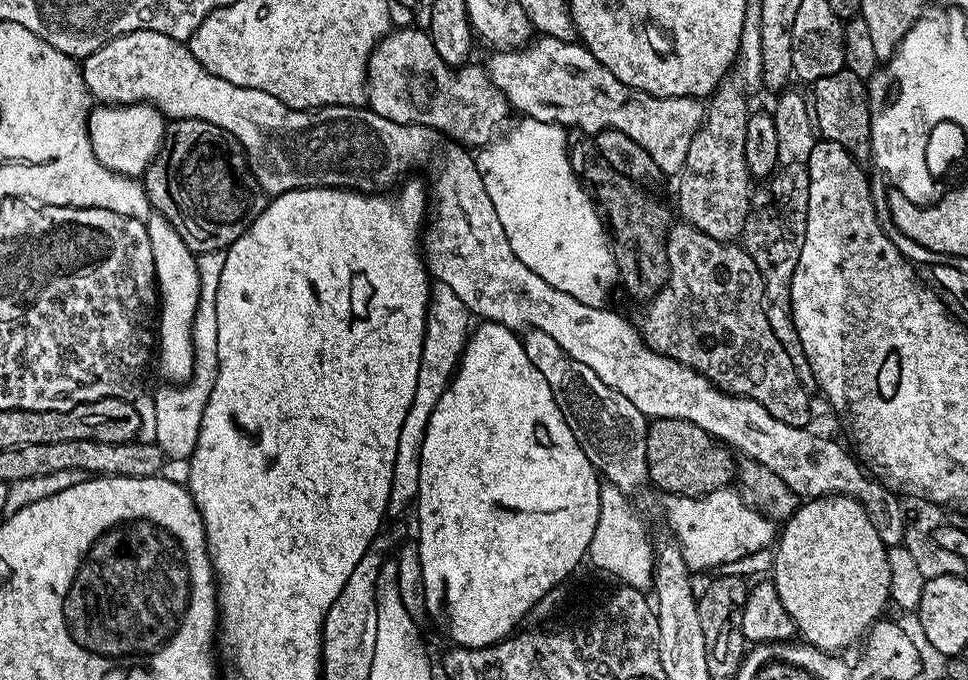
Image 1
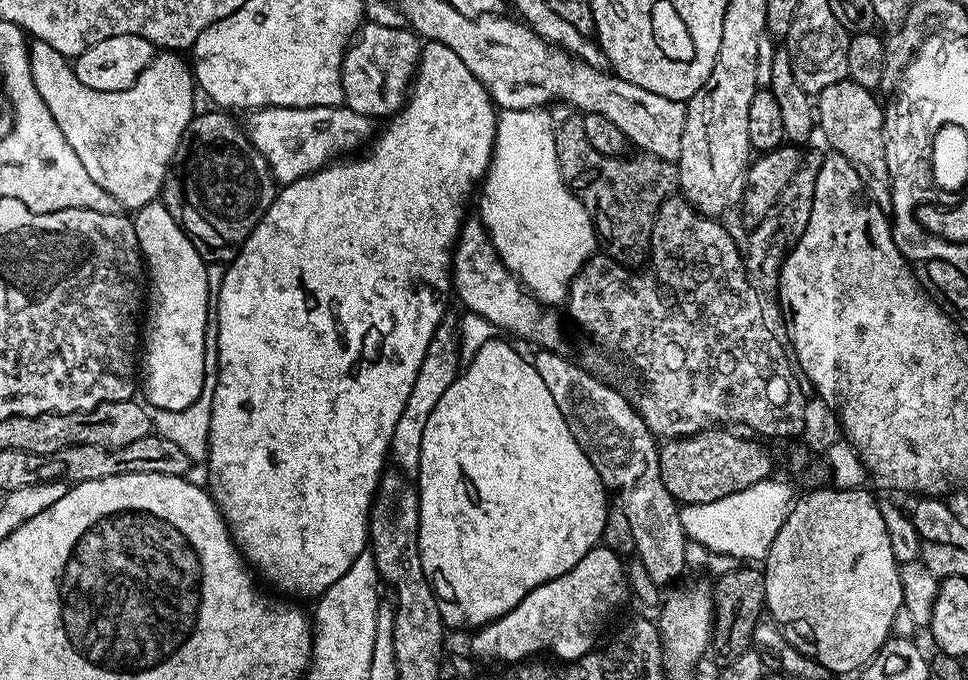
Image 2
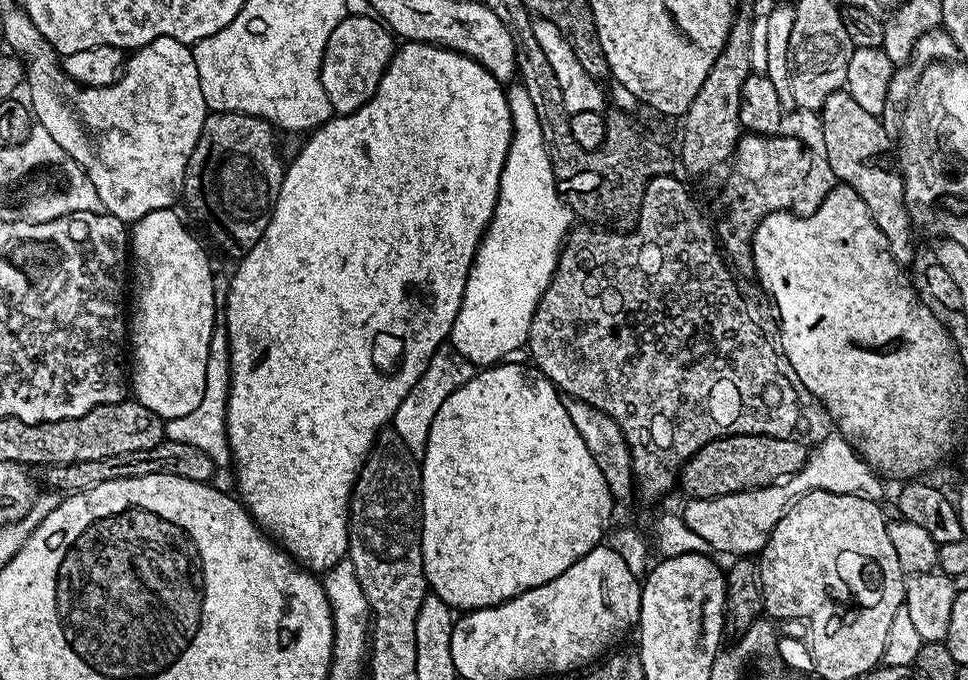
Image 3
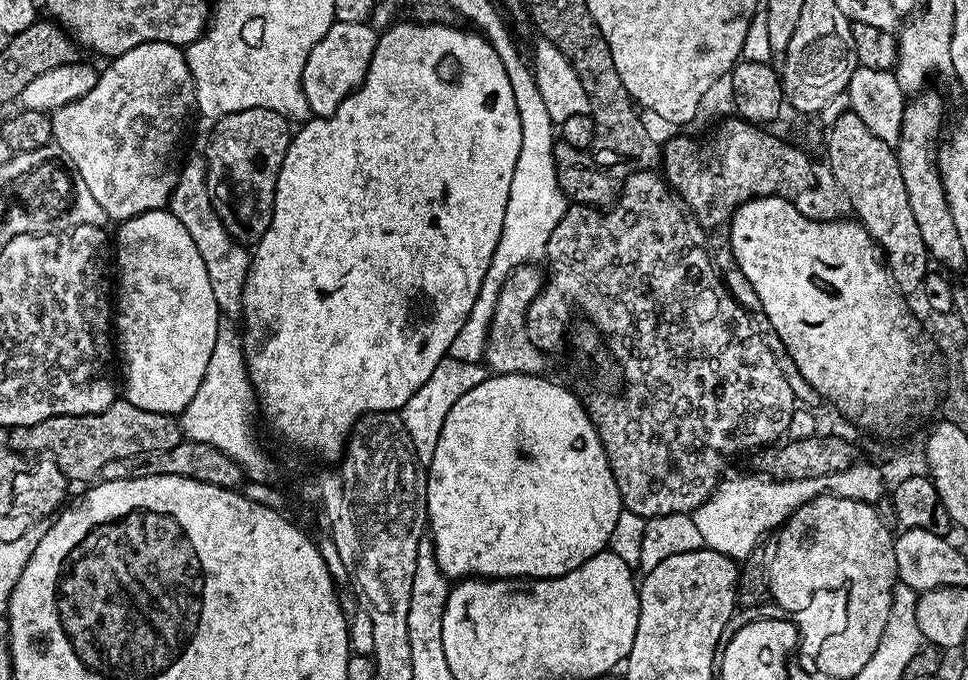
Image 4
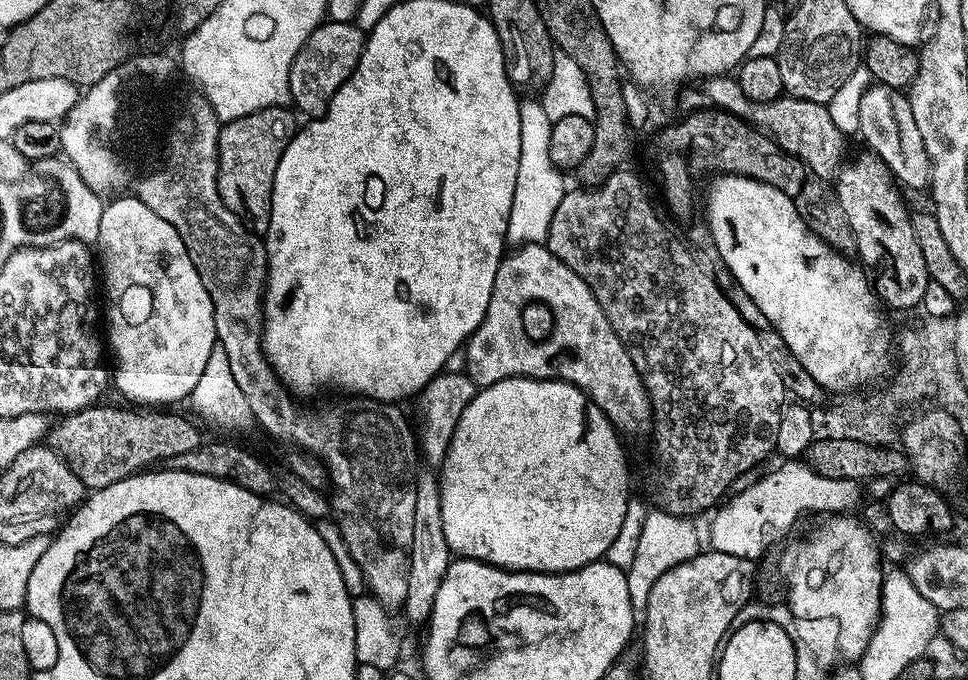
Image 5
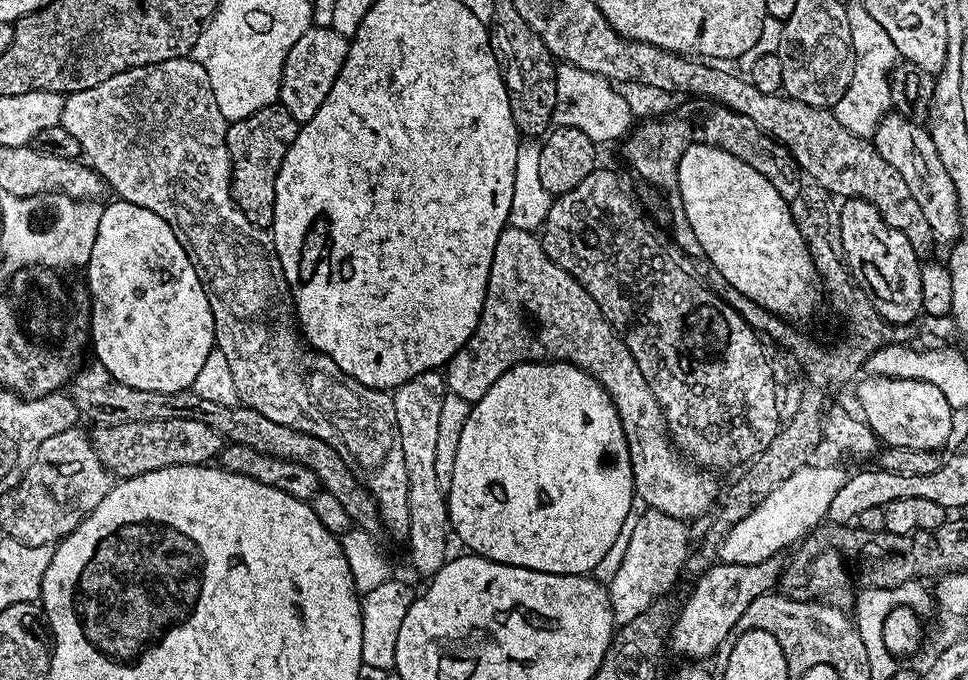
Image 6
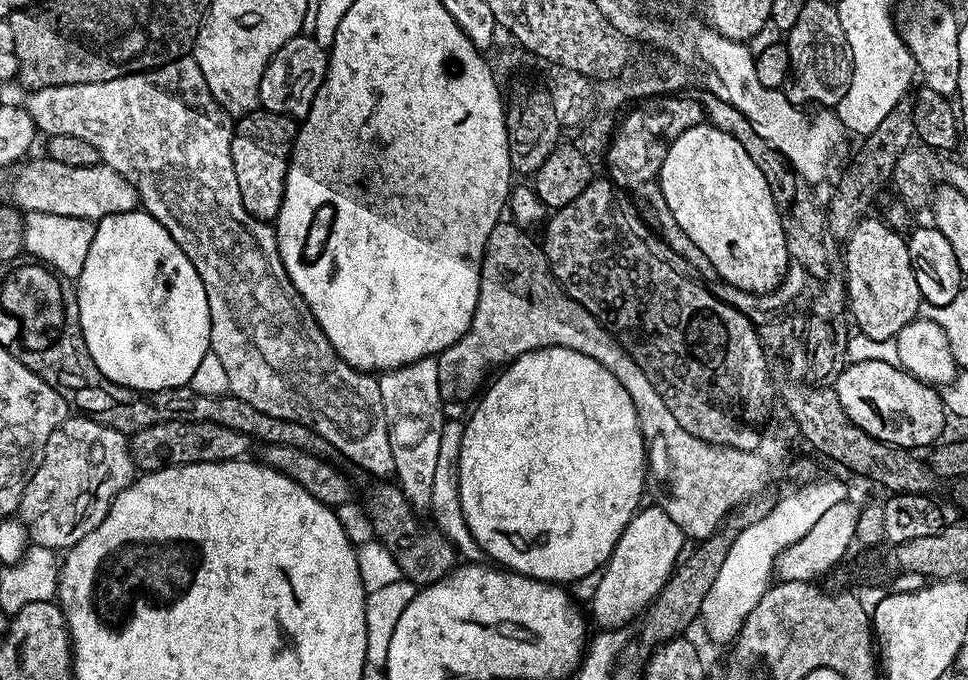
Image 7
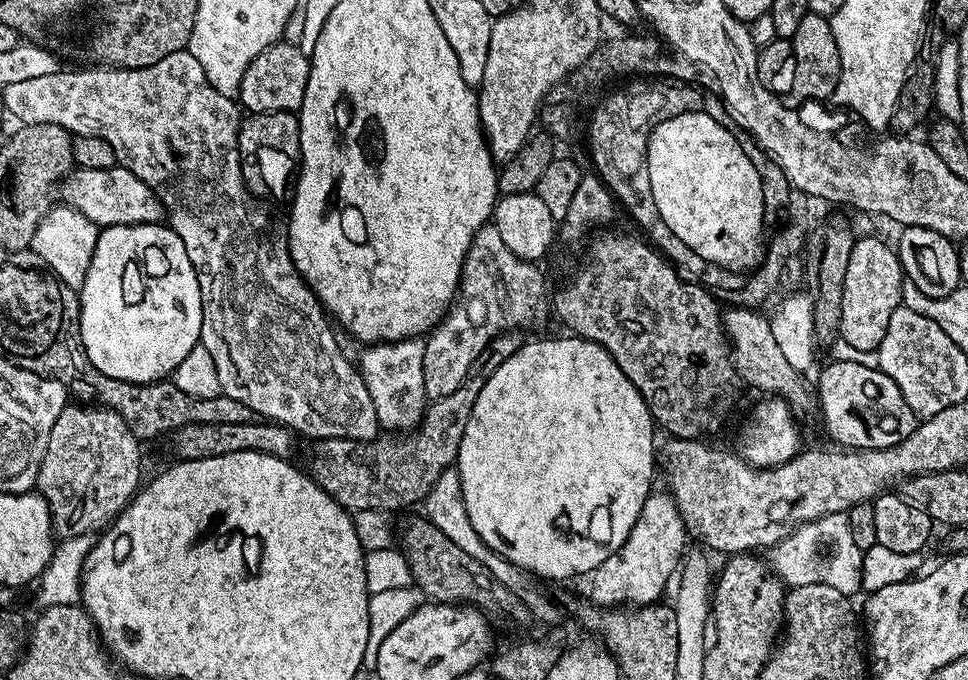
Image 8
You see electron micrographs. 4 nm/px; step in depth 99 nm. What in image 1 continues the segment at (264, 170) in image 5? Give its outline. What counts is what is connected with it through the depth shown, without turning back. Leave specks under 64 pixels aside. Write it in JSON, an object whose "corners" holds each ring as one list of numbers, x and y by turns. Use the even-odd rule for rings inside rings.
{"corners":[[198,118,168,120,165,123,160,153,144,171,142,183,154,212,166,218,166,222,196,254,231,248,245,228,249,228,258,218,258,214,262,214,266,203,266,194,254,178,251,166,246,163,240,143,226,130]]}

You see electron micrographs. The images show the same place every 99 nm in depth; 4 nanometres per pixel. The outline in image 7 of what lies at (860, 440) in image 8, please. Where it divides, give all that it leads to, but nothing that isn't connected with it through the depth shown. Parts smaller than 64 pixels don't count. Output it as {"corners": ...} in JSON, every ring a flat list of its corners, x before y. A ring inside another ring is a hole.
{"corners":[[864,361,848,364,838,375,835,390,848,421,866,435,887,444,909,450,927,449,935,445,945,431,946,411,941,393,935,387,925,386,923,381,895,363]]}

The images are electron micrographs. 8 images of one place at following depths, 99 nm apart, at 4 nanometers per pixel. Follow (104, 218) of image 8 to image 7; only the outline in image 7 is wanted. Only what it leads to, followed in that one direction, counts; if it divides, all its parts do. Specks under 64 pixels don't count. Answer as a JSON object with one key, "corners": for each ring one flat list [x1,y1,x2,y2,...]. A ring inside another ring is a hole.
{"corners":[[47,158,32,159,25,159,15,169,17,172,13,174,12,185,8,188,9,194,12,195,11,203,19,208,21,213,62,214,70,218,97,222,104,216,134,211,140,204,140,196,134,190,134,186,130,182,126,182,126,178,122,178,122,174,118,174,118,170,114,170,106,163,91,164,88,168,83,168,82,166,62,166,62,162,54,162]]}

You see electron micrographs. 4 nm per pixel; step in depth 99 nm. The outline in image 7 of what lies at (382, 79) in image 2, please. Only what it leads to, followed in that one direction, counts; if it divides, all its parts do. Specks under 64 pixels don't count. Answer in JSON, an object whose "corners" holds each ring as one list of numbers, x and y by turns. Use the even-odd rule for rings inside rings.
{"corners":[[298,35,290,38,266,66,260,82,259,107,265,112,277,112,283,116,303,118,328,74,328,52,311,36]]}

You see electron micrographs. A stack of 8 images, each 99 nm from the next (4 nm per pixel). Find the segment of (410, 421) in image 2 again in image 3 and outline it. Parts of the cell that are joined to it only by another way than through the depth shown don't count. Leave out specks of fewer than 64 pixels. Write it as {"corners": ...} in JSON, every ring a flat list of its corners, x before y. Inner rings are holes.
{"corners":[[452,347,437,348,436,353,429,358,422,378,418,378,418,382,408,391,406,398,402,398,402,406,398,406,398,410,390,421,398,438,402,438,402,442,406,442,410,451,423,454,430,434,430,422,434,422,434,414,438,414,442,402,446,402,446,398,450,398,450,394,454,394,454,390,458,390,458,386,466,386,466,382,470,382,470,378,476,375,477,371,475,364,462,358]]}

